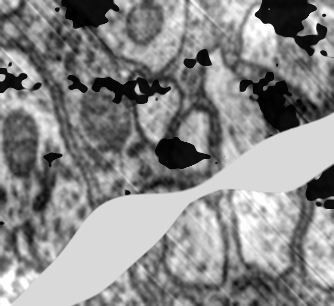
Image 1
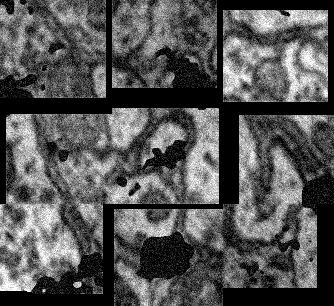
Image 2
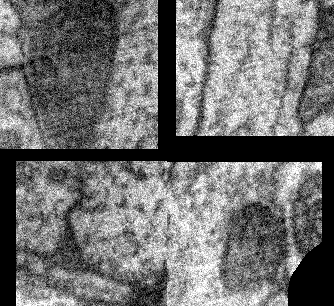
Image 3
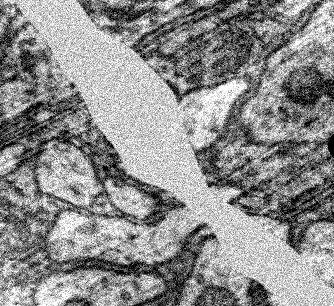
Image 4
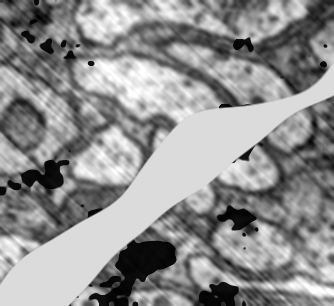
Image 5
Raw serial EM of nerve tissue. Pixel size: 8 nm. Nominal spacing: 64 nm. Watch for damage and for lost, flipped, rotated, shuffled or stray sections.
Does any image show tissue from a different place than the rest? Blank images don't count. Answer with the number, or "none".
3

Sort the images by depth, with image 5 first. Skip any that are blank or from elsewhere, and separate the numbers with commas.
5, 1, 4, 2

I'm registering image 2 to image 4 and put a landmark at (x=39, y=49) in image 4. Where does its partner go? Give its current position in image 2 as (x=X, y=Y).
(x=5, y=214)

